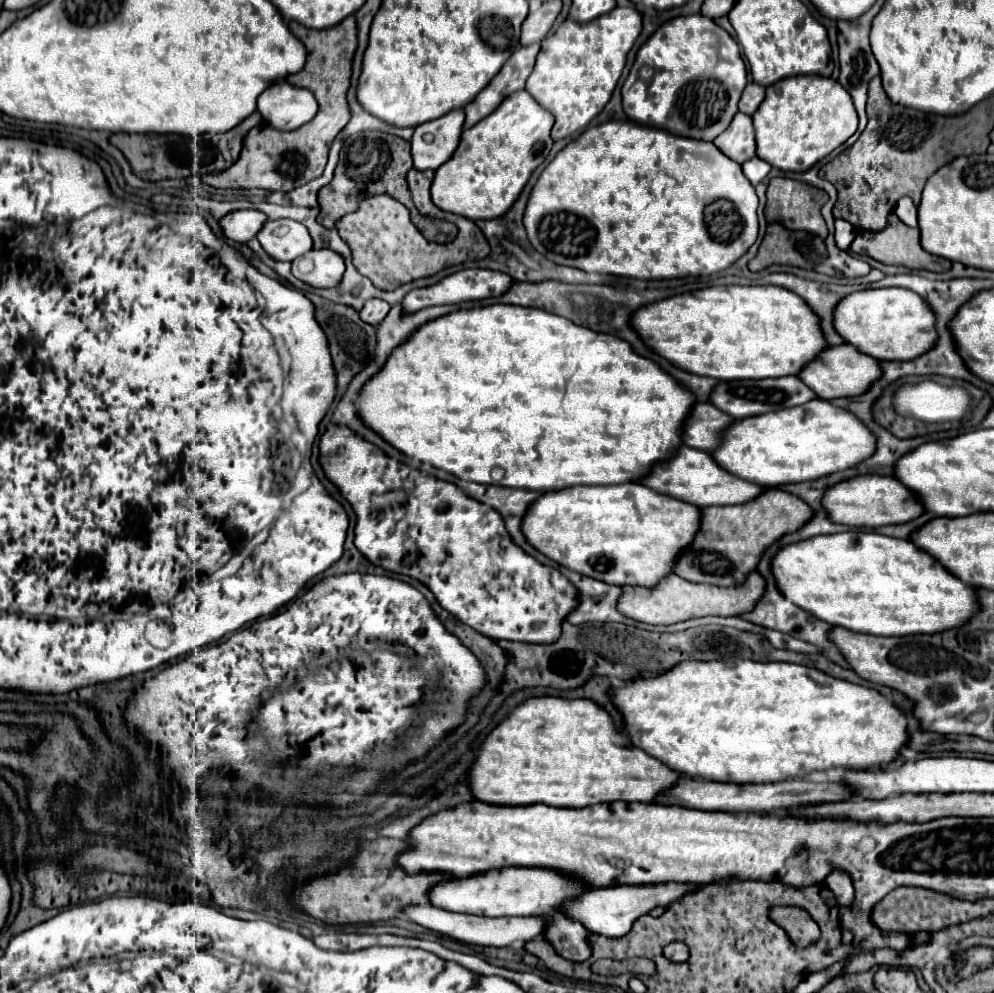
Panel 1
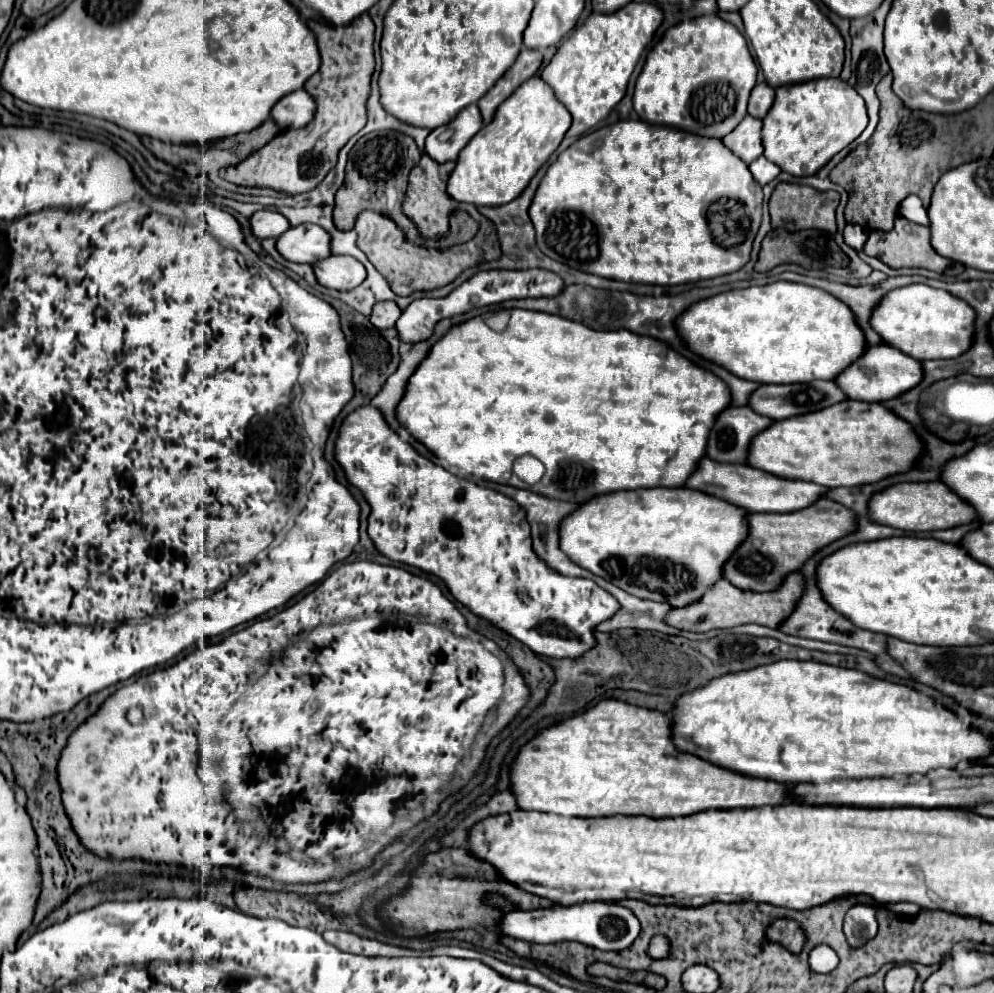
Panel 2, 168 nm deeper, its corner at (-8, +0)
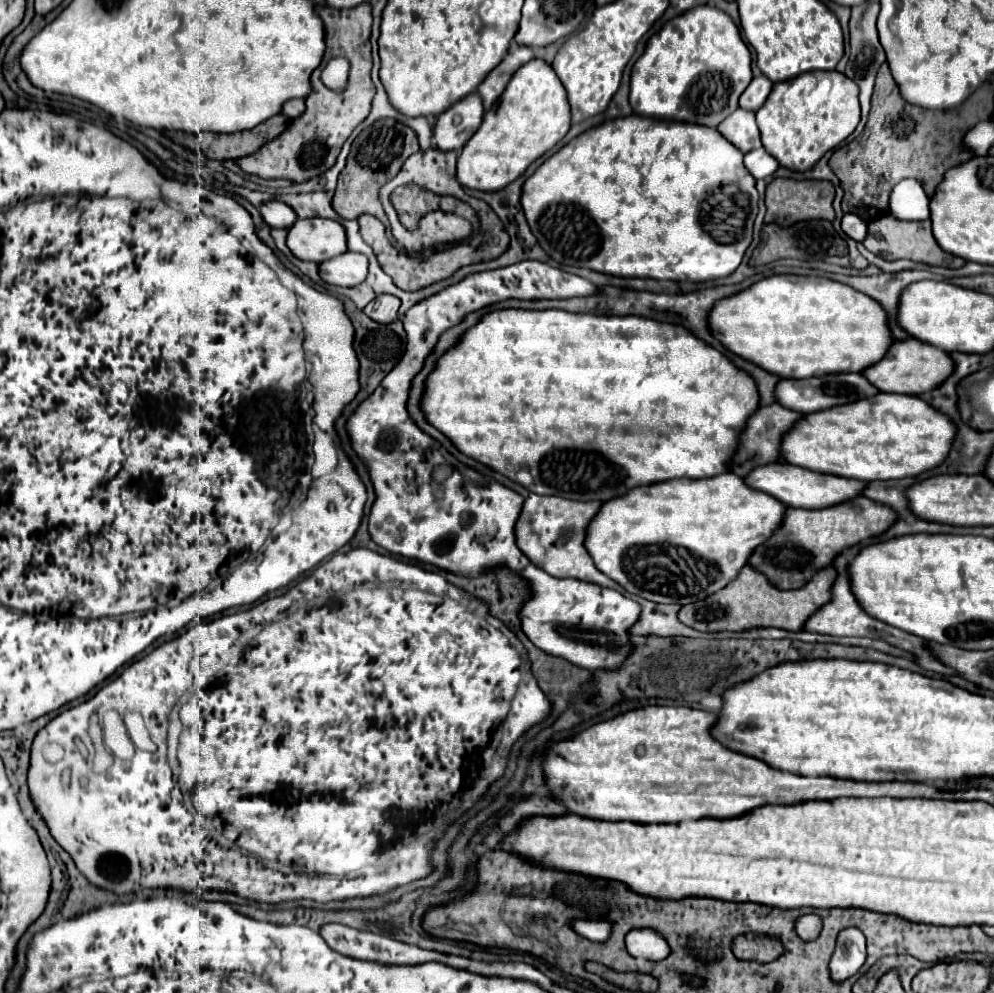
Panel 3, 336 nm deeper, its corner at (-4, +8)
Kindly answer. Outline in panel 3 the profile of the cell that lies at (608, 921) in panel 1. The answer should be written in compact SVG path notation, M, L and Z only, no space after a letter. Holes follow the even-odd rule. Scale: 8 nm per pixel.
M575 918L571 928L591 942L605 942L611 936L611 922L607 918Z

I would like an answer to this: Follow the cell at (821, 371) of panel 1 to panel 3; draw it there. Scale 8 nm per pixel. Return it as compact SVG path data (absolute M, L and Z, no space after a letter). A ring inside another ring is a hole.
M915 338L897 340L889 346L885 358L875 362L873 366L865 368L861 374L879 390L879 392L901 392L901 394L923 394L935 386L939 386L953 370L951 358L947 352L919 342Z

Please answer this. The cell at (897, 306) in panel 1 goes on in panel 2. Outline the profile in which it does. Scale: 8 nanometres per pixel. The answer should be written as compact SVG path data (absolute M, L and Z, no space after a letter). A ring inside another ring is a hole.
M909 284L893 290L879 302L875 314L871 316L871 326L881 334L881 338L905 354L917 360L937 360L937 358L959 358L973 344L975 334L975 310L947 290L931 288L927 284Z

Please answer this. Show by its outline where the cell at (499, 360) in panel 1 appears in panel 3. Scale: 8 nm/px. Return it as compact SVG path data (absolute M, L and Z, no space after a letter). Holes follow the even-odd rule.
M505 308L487 312L475 326L463 332L459 342L451 346L435 364L431 374L425 380L425 390L419 402L419 408L425 420L443 432L459 452L465 456L493 468L495 472L515 480L515 474L521 466L529 466L537 494L561 496L569 500L611 500L625 494L627 490L643 484L665 482L673 478L711 478L727 472L731 452L735 452L739 430L743 430L751 410L757 410L759 394L753 378L737 370L721 352L705 344L703 340L687 334L683 326L663 324L639 316L587 316L573 314L565 310L521 310Z

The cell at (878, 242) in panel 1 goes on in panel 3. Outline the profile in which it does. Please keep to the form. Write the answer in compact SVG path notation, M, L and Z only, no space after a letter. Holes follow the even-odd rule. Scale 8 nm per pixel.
M881 216L877 220L873 220L869 224L869 232L867 238L863 240L863 246L885 258L885 260L899 260L899 258L909 258L915 262L925 262L931 266L945 266L945 268L961 268L965 264L965 260L953 256L953 254L945 254L939 244L935 242L933 234L931 234L931 222L929 220L921 220L921 222L907 222L907 220L897 220L887 216Z

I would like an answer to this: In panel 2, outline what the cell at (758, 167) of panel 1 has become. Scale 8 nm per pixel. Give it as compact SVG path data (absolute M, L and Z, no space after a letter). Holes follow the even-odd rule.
M765 156L757 158L755 162L751 162L751 164L749 164L749 170L751 170L753 178L755 178L761 186L769 184L769 182L771 182L779 172L781 172L781 168L775 166L773 162L769 162Z

